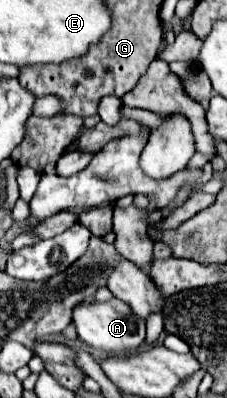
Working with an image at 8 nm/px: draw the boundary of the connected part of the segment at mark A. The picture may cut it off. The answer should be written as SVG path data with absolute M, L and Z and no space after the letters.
M111 298L111 308L105 306L107 302L91 300L91 302L77 304L73 308L71 320L77 328L77 336L97 350L107 350L107 352L137 350L145 342L145 320L135 316L135 312L131 312L131 308L123 304L119 298Z

